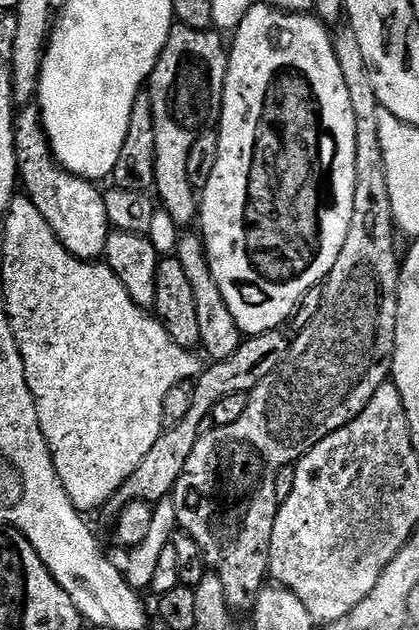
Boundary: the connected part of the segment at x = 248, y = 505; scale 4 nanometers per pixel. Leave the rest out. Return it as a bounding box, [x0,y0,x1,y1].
[170,25,402,613]

